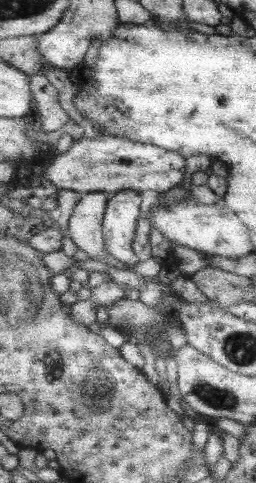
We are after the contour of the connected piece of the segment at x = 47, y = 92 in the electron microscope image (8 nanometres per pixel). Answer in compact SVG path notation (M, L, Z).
M30 74L28 77L32 82L32 94L42 122L38 129L46 133L65 130L71 119L61 108L57 87L44 74Z

